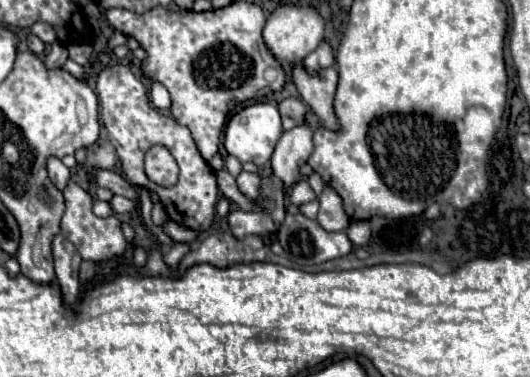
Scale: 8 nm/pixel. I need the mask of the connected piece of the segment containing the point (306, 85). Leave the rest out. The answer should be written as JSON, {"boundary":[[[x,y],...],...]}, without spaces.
{"boundary":[[[304,66],[294,68],[294,82],[300,92],[300,98],[314,110],[314,114],[320,118],[322,126],[328,130],[340,130],[336,112],[334,112],[334,94],[336,94],[336,82],[338,72],[334,68],[326,68],[318,72],[316,76],[306,74]]]}

